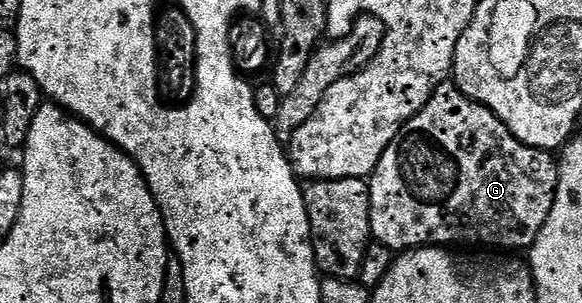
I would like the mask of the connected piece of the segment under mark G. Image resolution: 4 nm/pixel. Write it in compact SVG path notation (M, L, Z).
M445 81L436 88L436 92L426 101L426 105L404 128L390 141L386 153L378 161L370 176L370 229L375 242L386 245L394 253L415 251L417 247L433 245L456 245L452 243L485 243L488 247L505 247L505 252L520 253L531 248L532 242L540 234L542 225L546 225L546 217L550 217L550 209L554 205L554 197L560 180L558 159L553 152L543 151L537 147L526 145L510 133L510 129L495 115L489 107L475 103L466 97L456 86L455 82Z

